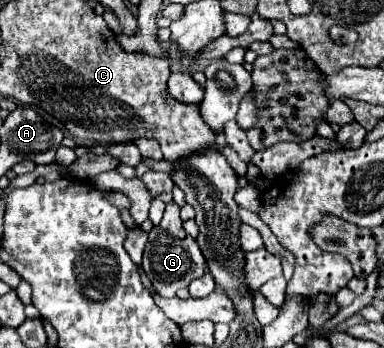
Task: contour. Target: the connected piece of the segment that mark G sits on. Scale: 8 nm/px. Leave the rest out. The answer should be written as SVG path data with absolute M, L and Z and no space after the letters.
M175 203L167 205L163 221L149 231L149 241L147 241L147 247L143 253L141 267L161 297L175 297L177 289L187 287L193 279L201 277L207 271L205 257L201 255L197 241L185 233L181 217L179 217L179 207Z

